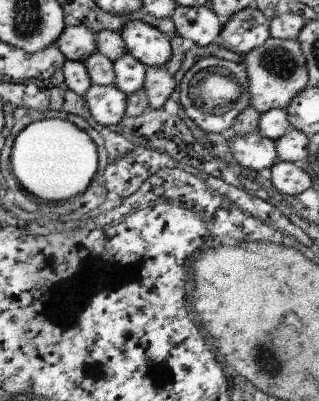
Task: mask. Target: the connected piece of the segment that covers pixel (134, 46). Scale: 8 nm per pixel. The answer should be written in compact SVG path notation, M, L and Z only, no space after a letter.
M129 20L120 31L126 51L147 67L164 66L171 57L171 45L155 26L142 20Z

